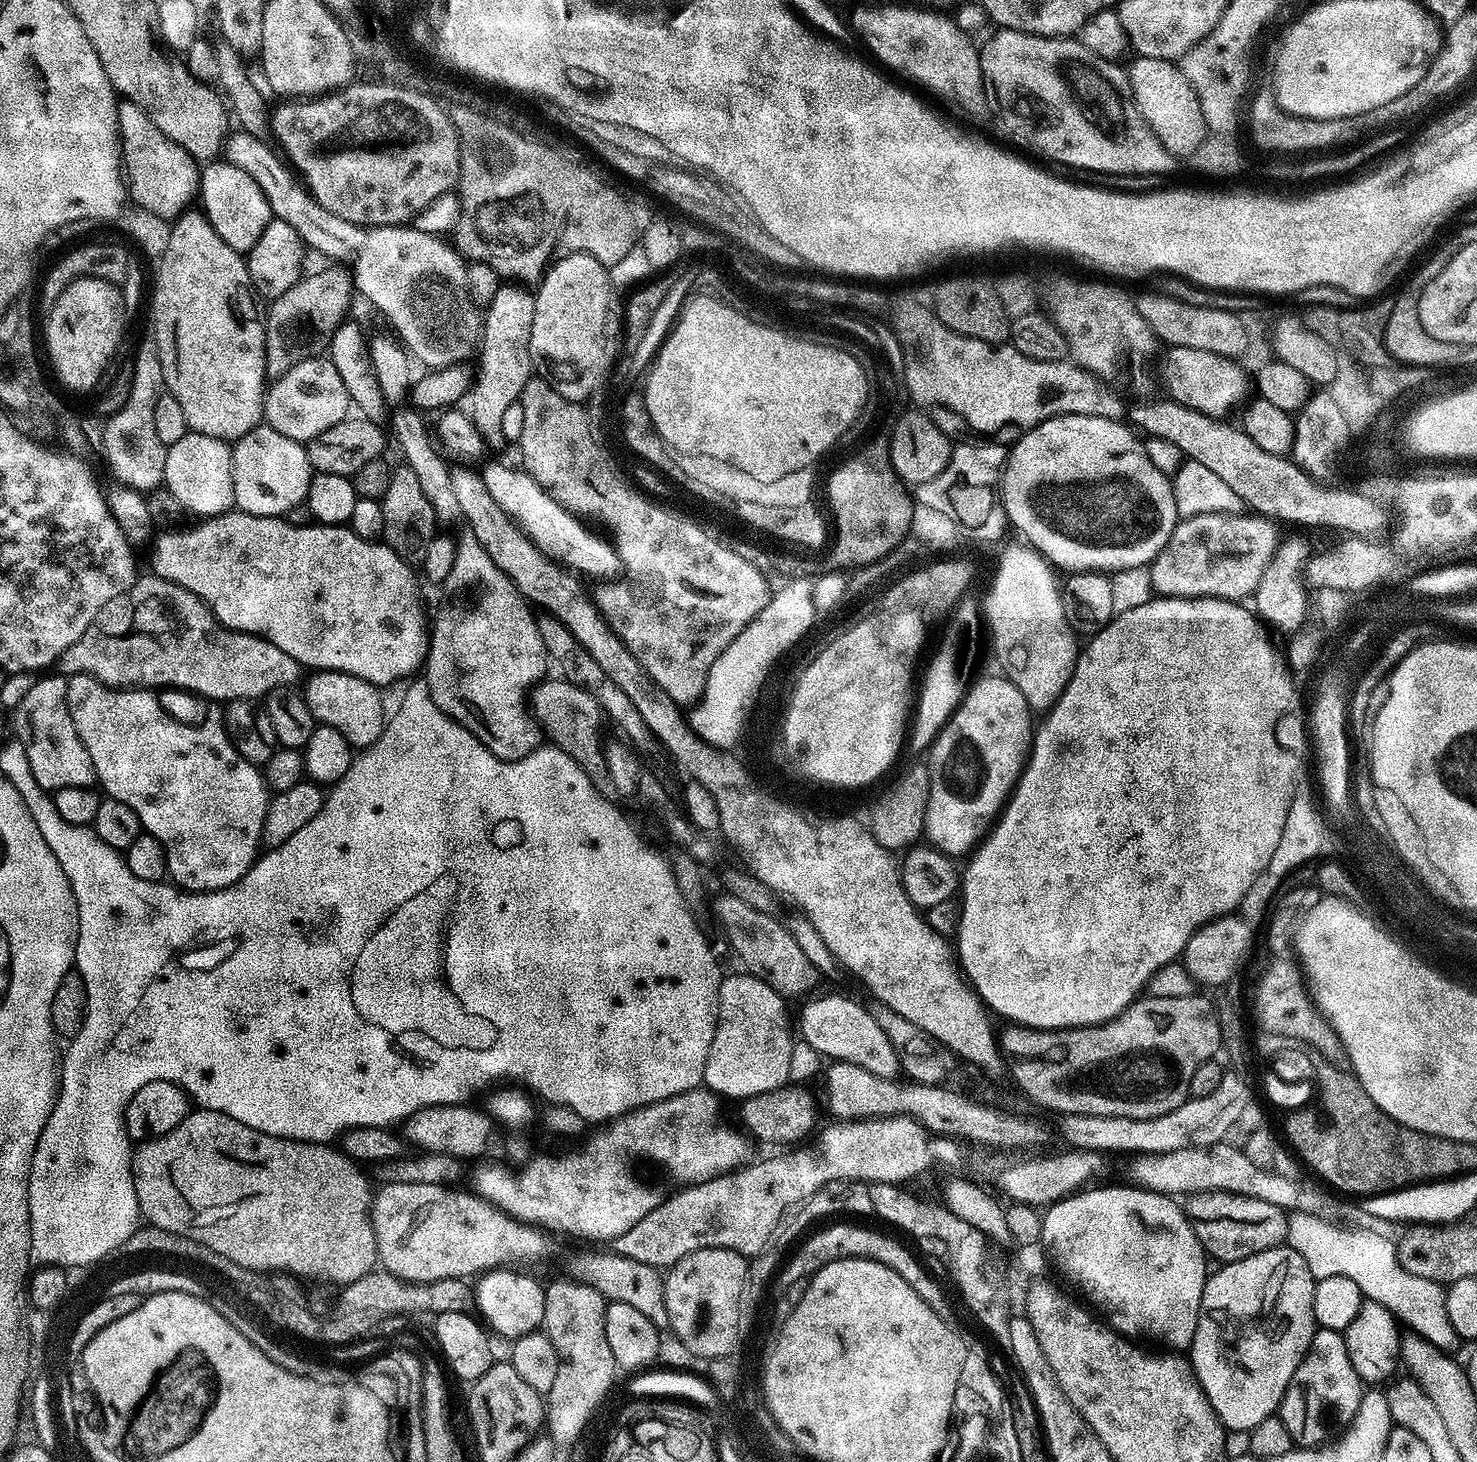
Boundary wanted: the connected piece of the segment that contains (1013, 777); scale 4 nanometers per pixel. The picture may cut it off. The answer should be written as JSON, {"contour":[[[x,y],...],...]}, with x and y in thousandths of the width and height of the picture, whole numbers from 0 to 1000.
{"contour":[[[677,461],[667,462],[666,464],[653,473],[653,478],[630,511],[631,538],[626,563],[627,575],[630,579],[645,587],[657,583],[664,573],[671,567],[688,538],[699,508],[699,488],[695,477],[692,477],[689,469]]]}

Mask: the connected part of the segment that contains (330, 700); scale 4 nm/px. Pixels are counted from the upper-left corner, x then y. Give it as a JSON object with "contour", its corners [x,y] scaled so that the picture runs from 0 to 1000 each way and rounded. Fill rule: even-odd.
{"contour":[[[215,459],[209,468],[207,478],[217,495],[227,498],[238,508],[239,512],[248,513],[252,512],[260,501],[261,487],[260,479],[257,477],[258,471],[245,464],[238,462],[236,460]]]}

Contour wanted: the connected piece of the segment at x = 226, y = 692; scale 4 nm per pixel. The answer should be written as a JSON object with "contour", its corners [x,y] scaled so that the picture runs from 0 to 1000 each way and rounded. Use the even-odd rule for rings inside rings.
{"contour":[[[105,393],[95,393],[88,401],[88,404],[85,405],[83,410],[73,414],[72,417],[68,419],[66,426],[61,427],[58,431],[58,434],[56,434],[56,436],[53,436],[53,439],[50,439],[50,442],[45,443],[39,452],[39,457],[41,457],[44,463],[52,462],[53,461],[58,461],[62,462],[65,465],[68,465],[74,471],[99,471],[101,472],[109,472],[108,471],[125,471],[127,473],[133,473],[135,476],[139,476],[141,479],[152,479],[156,480],[158,479],[169,479],[175,479],[177,477],[181,477],[181,474],[188,472],[195,472],[203,465],[203,460],[204,460],[204,455],[199,450],[196,450],[196,447],[194,447],[191,445],[188,445],[188,442],[186,442],[183,438],[179,437],[178,435],[174,435],[169,432],[160,432],[157,430],[152,430],[146,421],[144,421],[144,417],[141,415],[138,411],[134,410],[130,405],[126,404],[125,402],[110,397],[109,394]]]}

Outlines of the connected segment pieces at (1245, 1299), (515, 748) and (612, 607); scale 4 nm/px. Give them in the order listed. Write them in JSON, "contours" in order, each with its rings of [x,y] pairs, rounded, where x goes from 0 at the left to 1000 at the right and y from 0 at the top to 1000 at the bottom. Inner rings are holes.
{"contours":[[[[871,852],[854,855],[852,858],[846,858],[846,860],[841,860],[838,863],[826,865],[824,868],[824,870],[823,868],[819,872],[815,880],[812,901],[811,902],[811,910],[808,910],[808,915],[806,923],[806,932],[807,938],[810,939],[810,945],[814,948],[814,951],[817,953],[819,962],[823,964],[826,973],[829,975],[829,977],[834,979],[835,977],[837,979],[844,981],[847,979],[849,975],[852,975],[852,973],[854,973],[866,964],[868,956],[876,943],[876,937],[879,937],[882,929],[887,923],[887,918],[890,915],[892,908],[890,902],[890,882],[891,882],[892,876],[887,871],[887,868],[884,867],[882,858],[879,858],[875,854]]],[[[318,363],[314,364],[314,367],[311,367],[309,384],[307,386],[307,389],[305,390],[304,394],[299,399],[299,403],[303,407],[303,411],[301,412],[301,417],[299,417],[298,422],[295,424],[295,427],[294,426],[292,427],[291,440],[288,449],[288,457],[290,454],[288,464],[291,475],[294,477],[297,486],[299,486],[307,494],[310,494],[316,499],[318,499],[318,502],[321,502],[321,505],[324,505],[324,508],[326,508],[326,510],[329,510],[329,513],[332,513],[335,517],[341,520],[356,518],[356,516],[359,516],[362,512],[365,512],[367,509],[366,498],[361,492],[356,479],[358,478],[358,474],[360,473],[361,469],[365,468],[372,462],[371,454],[372,457],[372,449],[370,442],[367,439],[364,421],[362,421],[364,419],[362,418],[361,414],[358,413],[353,405],[349,403],[348,398],[345,398],[345,395],[343,395],[343,393],[340,393],[340,390],[337,390],[337,387],[334,387],[334,384],[332,384],[329,376],[326,376],[324,368],[321,368]]],[[[361,257],[358,259],[351,275],[356,285],[353,291],[353,300],[351,302],[354,321],[383,347],[391,352],[397,350],[399,353],[405,353],[414,360],[414,364],[417,366],[416,374],[419,378],[422,389],[424,393],[425,390],[428,397],[426,399],[414,398],[410,400],[412,402],[402,405],[404,416],[418,434],[424,445],[429,447],[437,461],[453,477],[460,483],[471,482],[477,473],[481,456],[483,456],[489,445],[497,439],[497,405],[500,404],[500,391],[502,394],[505,389],[504,380],[498,381],[491,373],[480,365],[475,363],[474,360],[468,354],[456,354],[451,348],[441,345],[438,342],[439,340],[425,328],[425,332],[422,324],[414,318],[414,313],[406,307],[407,302],[399,298],[399,289],[395,279],[379,274],[370,265],[368,258]]]]}

